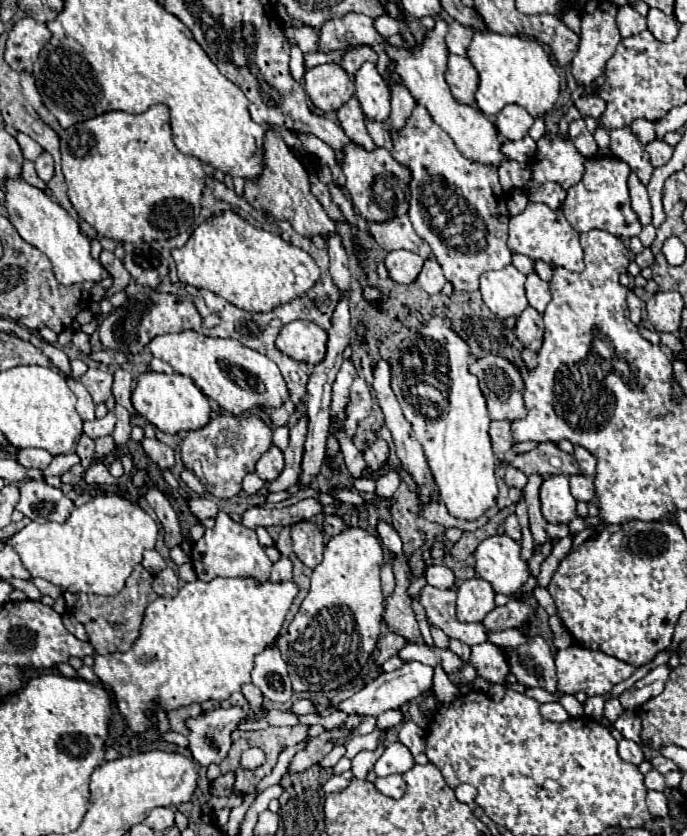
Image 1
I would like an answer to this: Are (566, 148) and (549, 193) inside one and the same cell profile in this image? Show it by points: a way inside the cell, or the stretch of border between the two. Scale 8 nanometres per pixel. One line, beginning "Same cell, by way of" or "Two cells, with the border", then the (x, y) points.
Two cells, with the border (527, 193), (532, 193), (535, 189), (548, 182), (555, 182), (567, 191)

